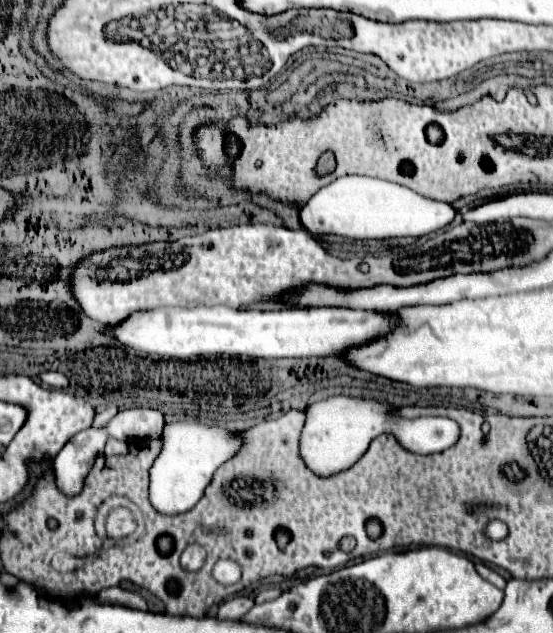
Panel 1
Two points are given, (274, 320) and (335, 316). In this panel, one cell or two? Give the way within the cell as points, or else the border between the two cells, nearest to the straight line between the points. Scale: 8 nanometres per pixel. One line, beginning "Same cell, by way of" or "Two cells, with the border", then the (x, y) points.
Same cell, by way of (304, 321)

